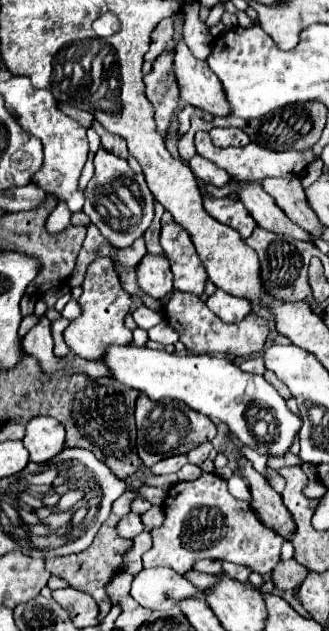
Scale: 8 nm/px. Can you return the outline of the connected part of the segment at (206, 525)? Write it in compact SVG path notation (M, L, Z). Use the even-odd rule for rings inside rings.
M202 473L196 481L180 481L168 491L168 505L164 505L164 523L160 527L154 527L150 531L152 535L152 549L144 553L142 563L144 569L154 567L170 567L176 573L184 575L192 565L200 559L222 559L232 563L250 565L260 575L266 575L274 571L274 567L280 563L280 549L284 543L284 537L276 533L274 529L266 527L256 513L250 509L248 501L240 501L228 493L228 483L212 473Z

